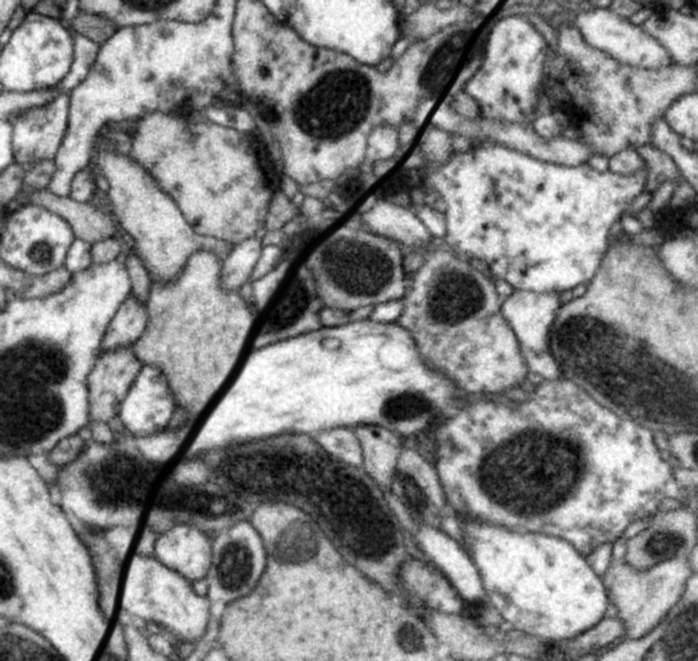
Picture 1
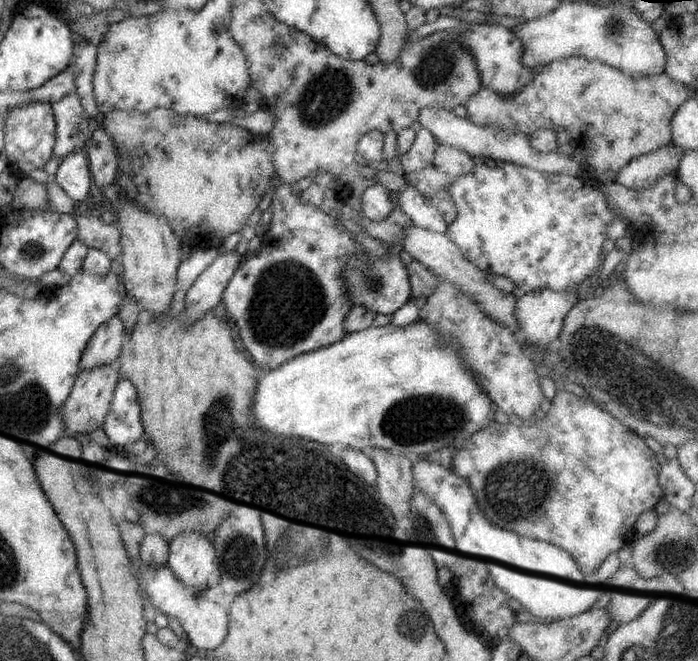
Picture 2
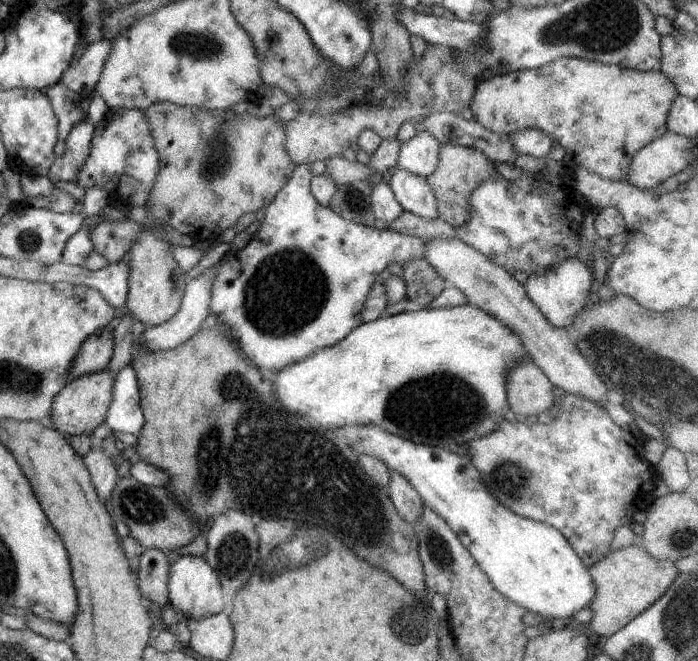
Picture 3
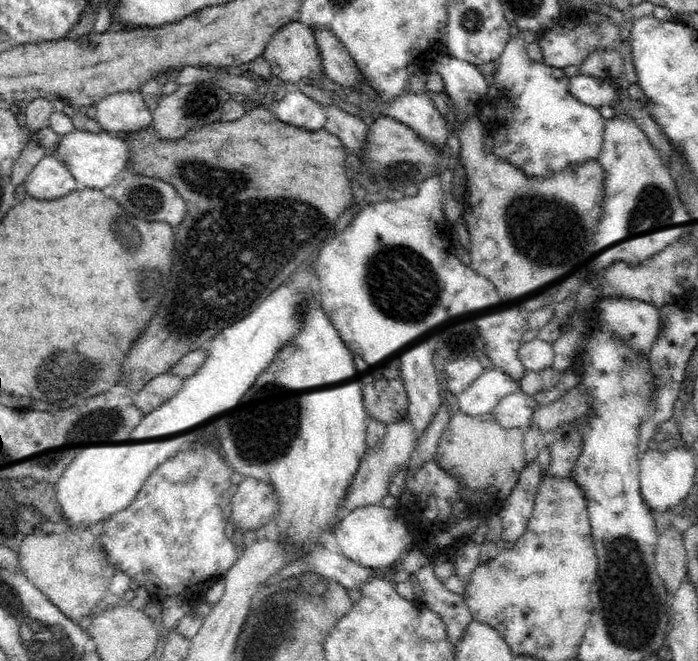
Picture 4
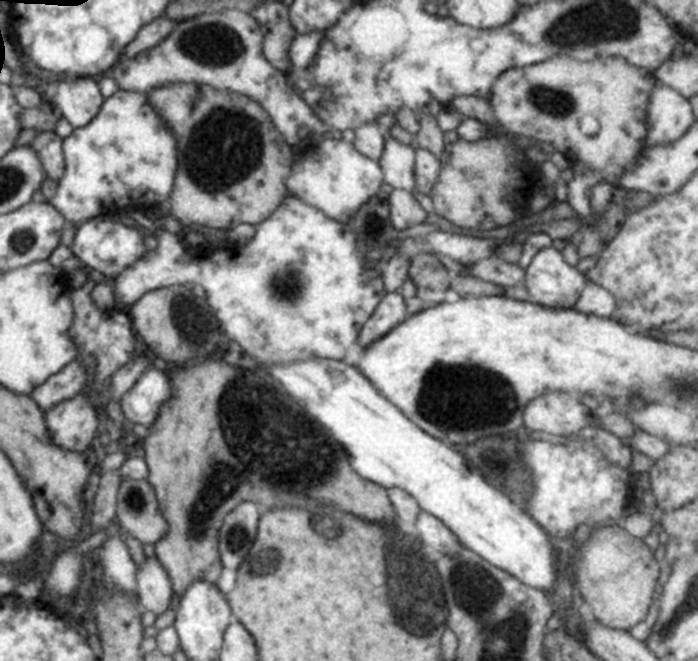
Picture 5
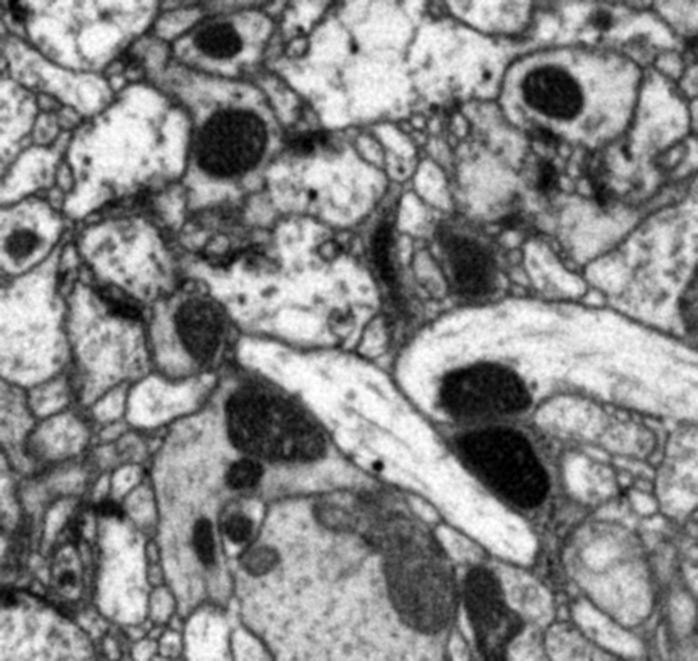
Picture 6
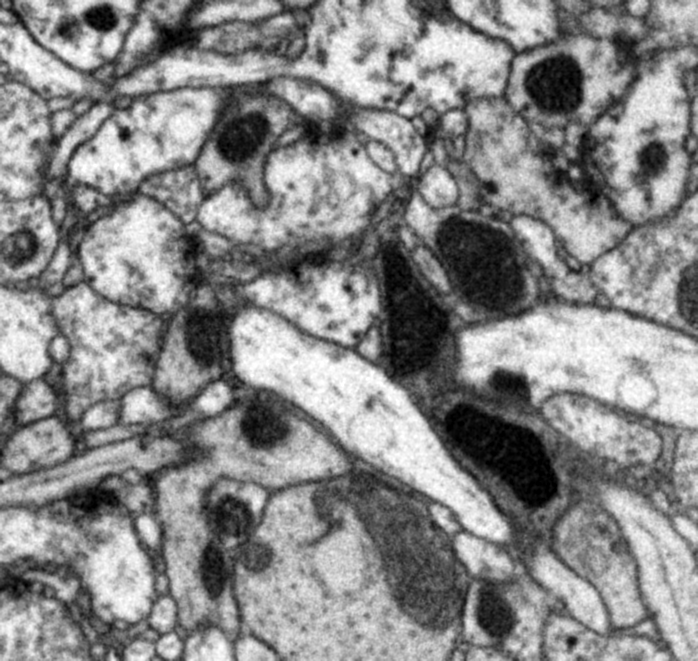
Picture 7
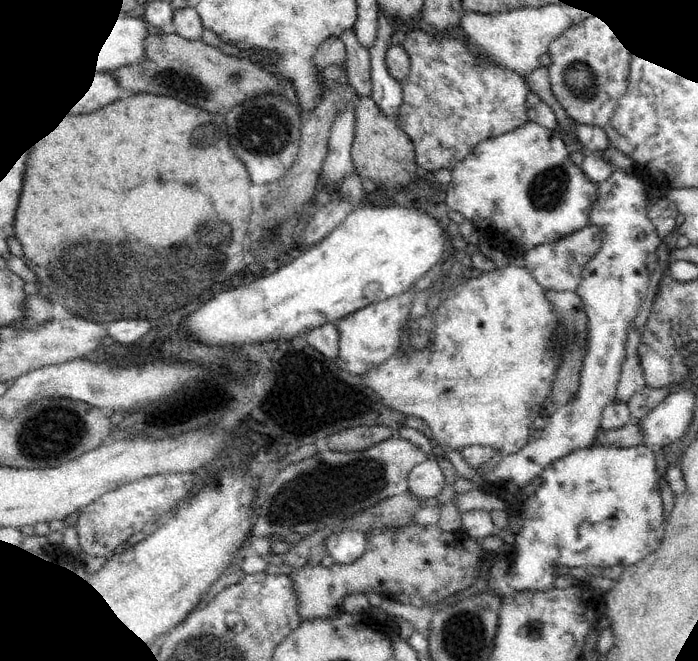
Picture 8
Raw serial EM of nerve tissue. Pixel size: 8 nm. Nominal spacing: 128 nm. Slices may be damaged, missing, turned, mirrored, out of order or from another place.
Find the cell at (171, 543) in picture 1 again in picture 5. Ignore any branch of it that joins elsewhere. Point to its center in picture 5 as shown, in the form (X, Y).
(202, 616)

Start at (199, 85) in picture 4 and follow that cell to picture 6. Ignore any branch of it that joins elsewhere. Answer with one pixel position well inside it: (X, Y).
(139, 506)

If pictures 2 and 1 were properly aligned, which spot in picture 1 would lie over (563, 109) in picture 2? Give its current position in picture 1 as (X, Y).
(555, 102)

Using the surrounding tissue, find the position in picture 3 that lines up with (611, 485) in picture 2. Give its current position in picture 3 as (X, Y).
(613, 476)

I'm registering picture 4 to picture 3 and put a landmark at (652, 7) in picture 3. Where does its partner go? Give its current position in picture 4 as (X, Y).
(640, 660)

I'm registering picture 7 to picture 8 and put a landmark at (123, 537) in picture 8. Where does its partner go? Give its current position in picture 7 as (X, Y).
(640, 425)

